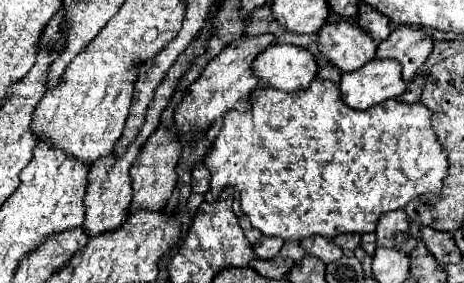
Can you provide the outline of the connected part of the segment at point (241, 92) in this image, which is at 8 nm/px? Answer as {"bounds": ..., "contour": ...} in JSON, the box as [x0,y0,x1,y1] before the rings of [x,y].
{"bounds":[175,35,273,135],"contour":[[[271,35],[259,37],[241,37],[227,45],[207,67],[201,71],[199,79],[189,85],[183,99],[175,107],[175,129],[177,135],[189,133],[203,133],[207,131],[219,117],[227,115],[229,111],[247,111],[249,109],[249,95],[257,87],[257,79],[251,71],[251,61],[273,43]]]}

